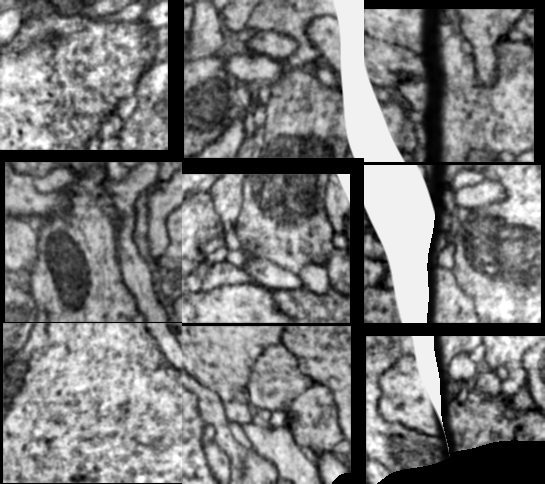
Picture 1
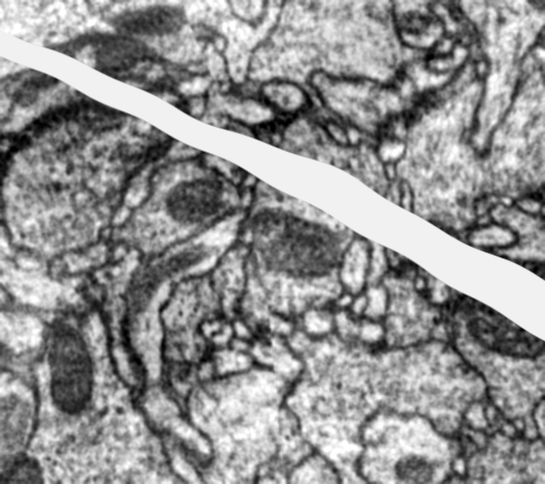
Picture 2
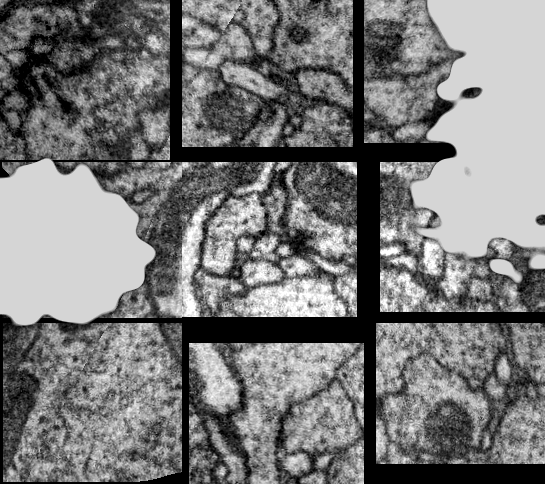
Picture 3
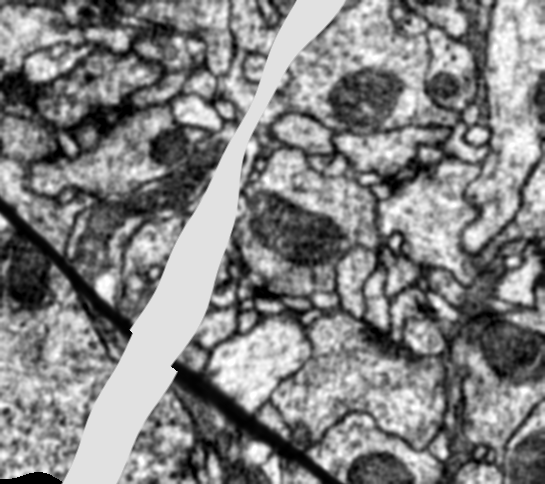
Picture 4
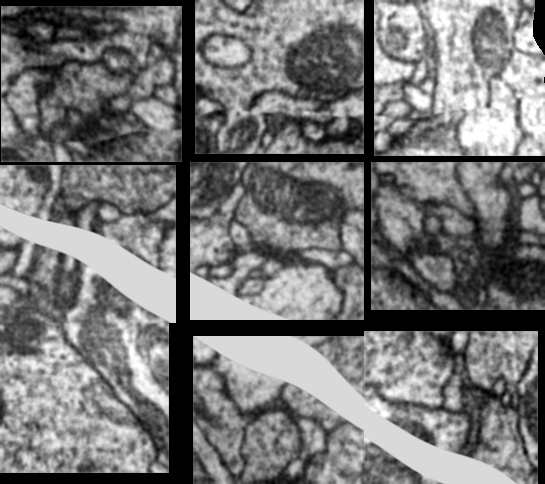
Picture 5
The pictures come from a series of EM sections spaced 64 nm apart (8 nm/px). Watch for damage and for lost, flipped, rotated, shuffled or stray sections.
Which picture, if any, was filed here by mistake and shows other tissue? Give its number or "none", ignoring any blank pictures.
none

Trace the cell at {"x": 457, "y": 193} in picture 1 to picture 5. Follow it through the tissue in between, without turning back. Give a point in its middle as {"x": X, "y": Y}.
{"x": 530, "y": 217}

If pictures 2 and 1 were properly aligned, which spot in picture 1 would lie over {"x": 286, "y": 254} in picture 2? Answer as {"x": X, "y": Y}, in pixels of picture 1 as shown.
{"x": 278, "y": 198}

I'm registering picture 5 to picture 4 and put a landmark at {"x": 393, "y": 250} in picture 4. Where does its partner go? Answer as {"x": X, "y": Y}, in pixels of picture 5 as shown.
{"x": 391, "y": 192}

